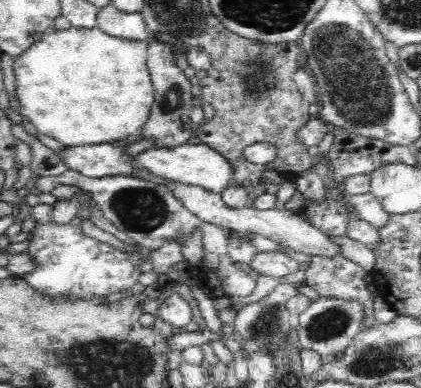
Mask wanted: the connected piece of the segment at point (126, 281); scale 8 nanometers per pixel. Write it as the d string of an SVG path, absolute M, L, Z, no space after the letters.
M39 203L32 210L32 216L35 219L35 226L30 231L29 247L26 249L36 262L36 267L27 273L23 278L29 282L29 285L41 292L47 294L49 298L74 298L75 296L83 296L90 298L91 296L109 296L117 291L132 289L137 283L140 273L138 268L133 265L130 258L121 252L121 250L111 246L107 242L100 242L93 237L87 236L77 223L57 224L53 222L51 213L54 205L49 203Z

